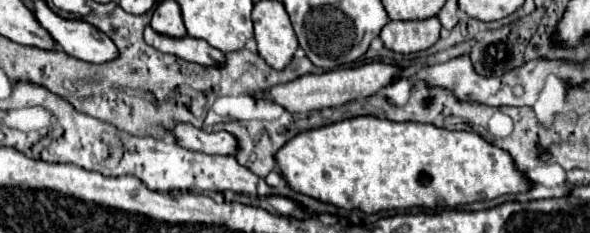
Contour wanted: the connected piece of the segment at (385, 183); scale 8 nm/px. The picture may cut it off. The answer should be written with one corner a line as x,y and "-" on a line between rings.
354,117
306,133
298,133
274,153
280,175
292,191
304,193
318,201
342,207
378,213
410,207
456,207
474,201
490,201
506,193
522,193
530,187
528,179
516,169
512,157
486,143
470,131
448,131
424,123
394,123
378,117

